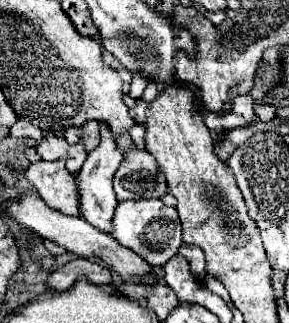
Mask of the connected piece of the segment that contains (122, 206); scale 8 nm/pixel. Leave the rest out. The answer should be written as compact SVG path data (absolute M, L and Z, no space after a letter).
M141 199L141 201L121 201L111 219L111 235L125 247L133 249L143 257L153 269L165 265L181 247L181 221L173 207L163 205L159 199Z

